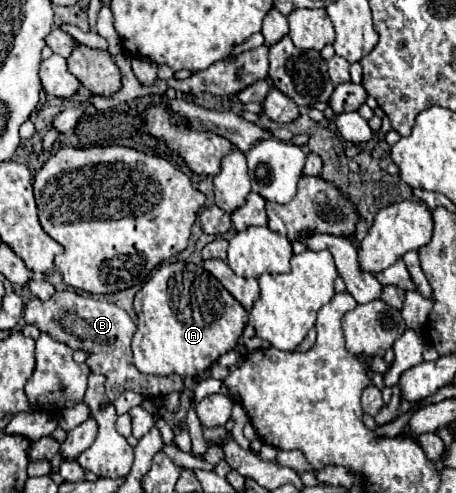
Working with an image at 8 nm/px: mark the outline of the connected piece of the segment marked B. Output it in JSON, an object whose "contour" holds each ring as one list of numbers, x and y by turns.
{"contour":[[56,292,48,302,42,302,38,298,32,298,24,308,24,320,26,324,36,326,40,332,50,334,54,340,70,346,72,350,84,350,88,354,86,364,94,374,100,374,106,378,106,398,108,402,114,402,120,392,126,388,140,392,144,398,158,398,168,396,174,390,184,388,184,380,178,374,170,376,150,376,142,374,134,362,132,362,132,336,136,332,136,324,132,318,118,308,116,304,110,304,106,300,98,300,90,294,76,294,76,292]]}

